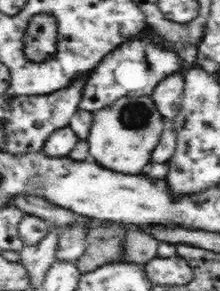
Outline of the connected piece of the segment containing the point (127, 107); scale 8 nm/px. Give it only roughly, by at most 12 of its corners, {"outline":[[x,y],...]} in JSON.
{"outline":[[151,96],[93,114],[89,159],[145,173],[168,125]]}

